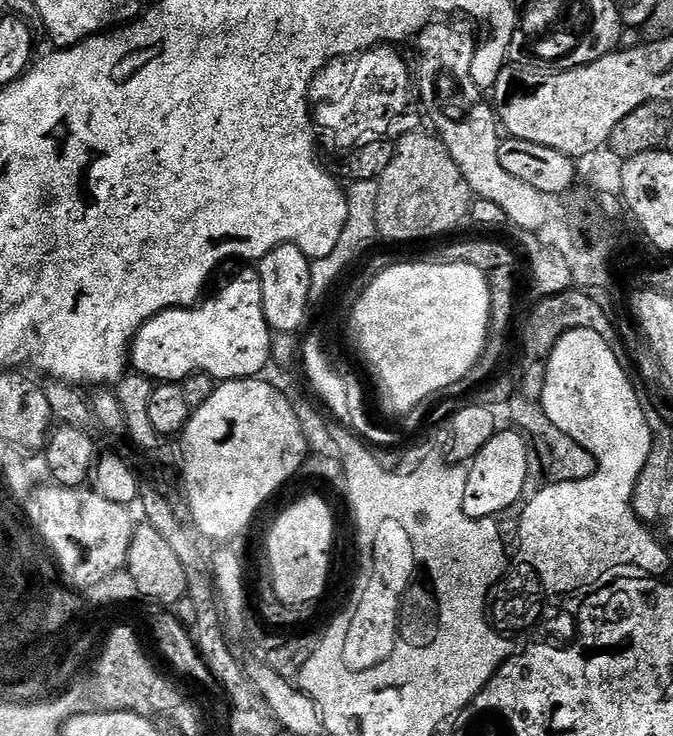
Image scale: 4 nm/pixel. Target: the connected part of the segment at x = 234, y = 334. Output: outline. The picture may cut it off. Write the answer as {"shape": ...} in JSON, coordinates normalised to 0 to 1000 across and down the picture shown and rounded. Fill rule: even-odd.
{"shape":[[[379,368],[363,370],[352,380],[345,380],[333,391],[333,402],[321,402],[316,408],[305,406],[302,410],[282,418],[248,418],[245,424],[238,424],[232,429],[224,429],[217,439],[202,451],[193,469],[193,495],[210,511],[218,511],[227,519],[270,519],[278,511],[285,511],[290,505],[299,505],[308,511],[316,511],[322,519],[334,516],[367,516],[380,514],[386,504],[398,495],[404,486],[404,473],[407,469],[407,452],[398,444],[398,433],[392,425],[392,406],[389,405],[389,389],[386,376]]]}

